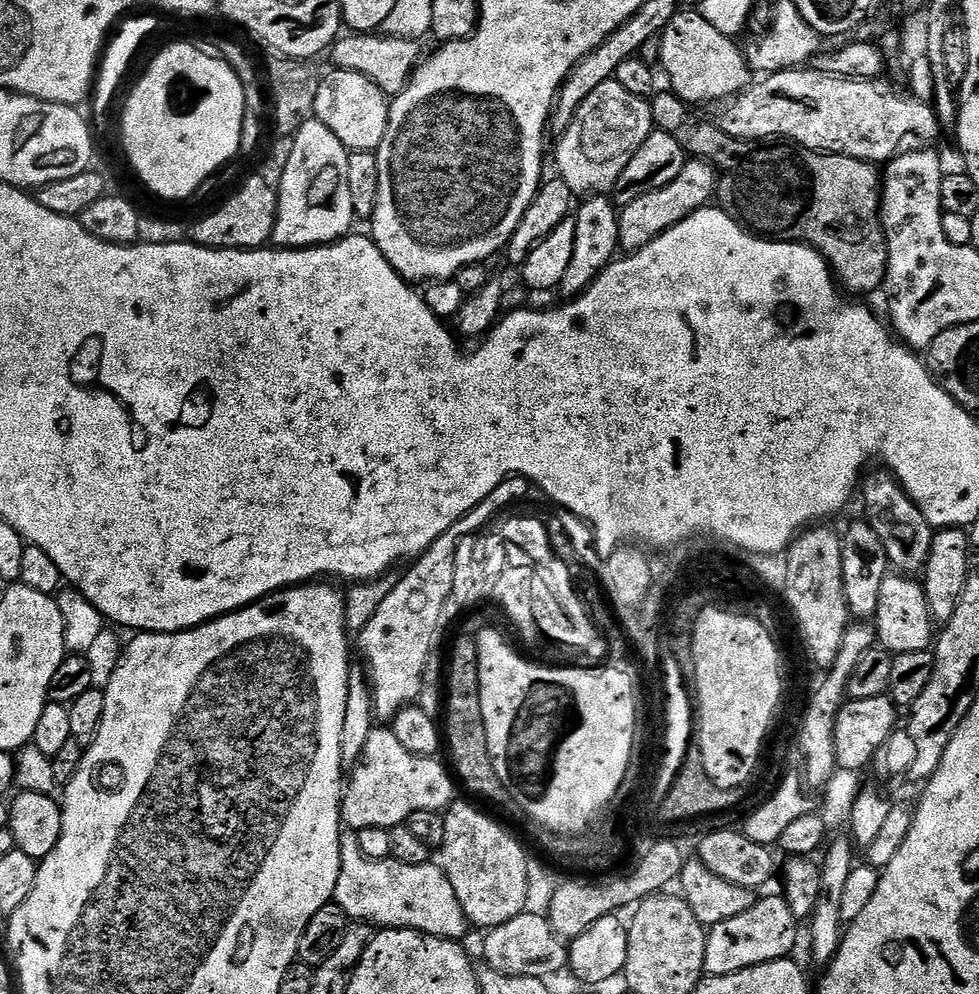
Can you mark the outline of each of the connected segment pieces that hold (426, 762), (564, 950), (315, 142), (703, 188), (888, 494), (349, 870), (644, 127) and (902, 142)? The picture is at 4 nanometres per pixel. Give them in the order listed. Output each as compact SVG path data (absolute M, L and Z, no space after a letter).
M373 727L359 763L351 769L346 784L340 805L343 823L352 830L368 827L391 830L407 822L415 811L443 813L454 800L453 777L449 769L444 769L438 761L431 756L419 756L406 750L406 746L398 742L391 727Z
M526 911L511 918L504 925L498 925L487 933L484 940L483 963L507 976L539 976L549 978L555 972L569 967L569 945L560 939L559 934L553 930L547 916L530 914Z
M310 119L302 125L292 140L292 153L278 185L276 225L272 240L282 248L314 248L343 240L353 231L352 220L357 219L354 202L350 202L350 182L346 182L349 149L324 125L321 120Z
M692 158L687 161L677 180L660 187L650 194L640 195L619 211L619 240L623 251L636 251L646 246L657 236L672 228L678 222L692 216L717 195L718 173L707 160Z
M878 468L872 476L868 475L863 479L862 492L864 488L864 510L866 512L865 519L873 527L883 543L885 554L889 560L889 565L899 573L912 576L916 571L923 571L928 563L929 552L932 549L935 531L932 524L928 523L925 515L917 508L917 504L913 502L909 495L906 494L900 481L892 472L885 468Z
M352 830L345 831L340 837L340 873L334 902L348 915L349 921L371 924L380 930L409 928L415 932L425 932L457 942L463 941L463 936L470 930L470 923L459 904L454 887L439 863L403 864L395 858L372 860L359 848L359 838Z
M615 78L602 82L594 94L581 102L570 126L559 137L560 145L556 148L559 179L570 186L576 198L611 193L622 170L626 170L626 162L638 154L638 146L646 142L653 130L652 105L645 97L630 94Z
M799 68L769 73L759 80L762 81L753 83L733 99L734 115L724 112L718 118L719 128L729 132L736 140L789 140L797 147L858 158L880 166L901 152L921 151L935 145L932 143L942 134L935 107L931 103L920 101L911 93L902 93L883 79L854 80L845 76L826 75L813 68Z

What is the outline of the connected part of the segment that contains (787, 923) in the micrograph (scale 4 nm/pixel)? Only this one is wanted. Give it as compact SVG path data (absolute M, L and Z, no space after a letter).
M783 895L768 896L765 900L757 899L738 918L718 922L707 929L704 971L710 976L725 976L750 966L782 960L793 955L792 947L796 944L796 927L798 921L793 916Z

